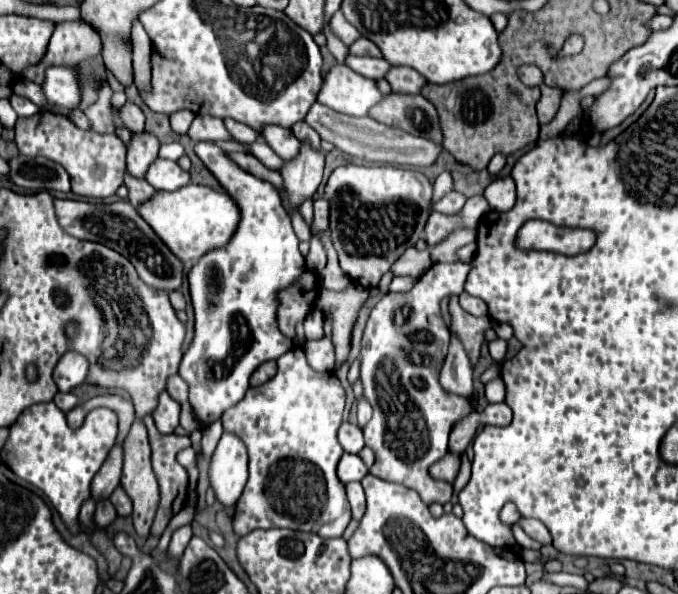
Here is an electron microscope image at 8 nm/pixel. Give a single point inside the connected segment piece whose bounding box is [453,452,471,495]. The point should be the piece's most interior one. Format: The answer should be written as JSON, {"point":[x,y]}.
{"point":[464,474]}

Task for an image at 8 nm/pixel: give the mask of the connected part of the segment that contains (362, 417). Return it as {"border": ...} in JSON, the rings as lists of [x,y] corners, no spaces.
{"border":[[[358,397],[356,405],[358,405],[358,425],[364,427],[370,421],[370,417],[372,417],[372,407],[370,407],[370,403],[364,397]]]}

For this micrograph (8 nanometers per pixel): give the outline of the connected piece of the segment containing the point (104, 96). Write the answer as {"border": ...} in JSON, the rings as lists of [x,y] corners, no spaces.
{"border":[[[108,83],[102,85],[98,101],[94,105],[90,105],[84,113],[90,121],[92,131],[96,131],[96,133],[114,133],[116,131],[116,123],[114,123],[116,109],[112,107],[112,89],[108,87]]]}

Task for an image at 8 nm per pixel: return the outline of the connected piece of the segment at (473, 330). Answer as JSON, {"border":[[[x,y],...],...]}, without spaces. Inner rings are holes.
{"border":[[[450,297],[450,313],[452,313],[450,329],[460,337],[472,363],[476,363],[480,345],[484,341],[484,333],[486,333],[486,329],[492,327],[492,319],[490,317],[472,317],[458,305],[458,297]]]}

